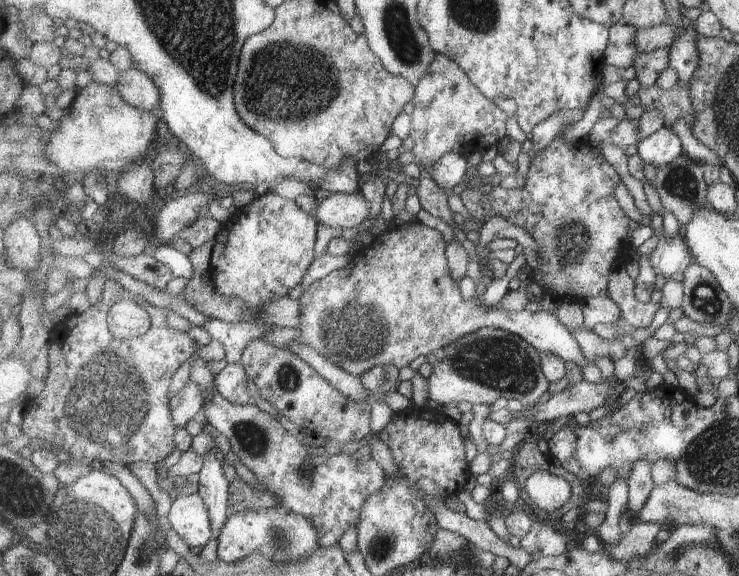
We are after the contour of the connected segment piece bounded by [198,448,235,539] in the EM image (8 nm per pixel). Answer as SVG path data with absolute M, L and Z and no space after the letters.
M215 448L211 455L204 458L203 468L198 474L198 493L206 501L215 539L221 534L229 517L235 513L230 506L230 483L223 472L221 462L226 463L219 450Z

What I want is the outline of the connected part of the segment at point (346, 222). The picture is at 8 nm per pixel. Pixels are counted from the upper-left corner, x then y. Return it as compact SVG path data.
M359 191L335 193L323 199L312 213L320 222L335 228L353 228L370 218L370 202Z

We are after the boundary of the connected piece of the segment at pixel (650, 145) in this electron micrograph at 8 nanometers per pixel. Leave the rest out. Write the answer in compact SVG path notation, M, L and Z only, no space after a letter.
M669 126L644 138L637 148L640 158L656 168L673 162L685 152L681 137Z

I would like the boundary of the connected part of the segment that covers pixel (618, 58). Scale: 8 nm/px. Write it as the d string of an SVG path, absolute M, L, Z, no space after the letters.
M617 23L610 27L610 39L606 48L606 64L618 68L634 66L639 54L635 37L638 28L627 23Z

